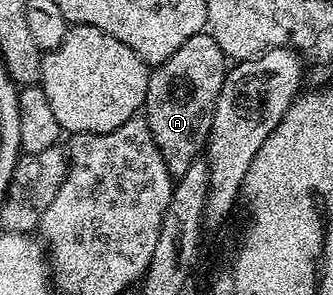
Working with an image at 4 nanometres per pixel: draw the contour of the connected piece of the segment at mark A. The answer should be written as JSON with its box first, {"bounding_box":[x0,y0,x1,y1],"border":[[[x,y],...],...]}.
{"bounding_box":[145,31,229,179],"border":[[[204,31],[193,35],[193,39],[185,39],[185,43],[181,43],[181,47],[177,47],[177,51],[173,51],[173,55],[165,59],[165,63],[150,70],[145,116],[149,123],[149,131],[153,131],[153,143],[157,143],[157,151],[161,151],[161,159],[165,159],[165,167],[170,171],[172,178],[177,179],[185,175],[190,165],[200,160],[207,144],[207,137],[211,134],[213,111],[227,78],[228,68],[229,58],[223,54],[221,47],[217,47],[211,34]]]}

